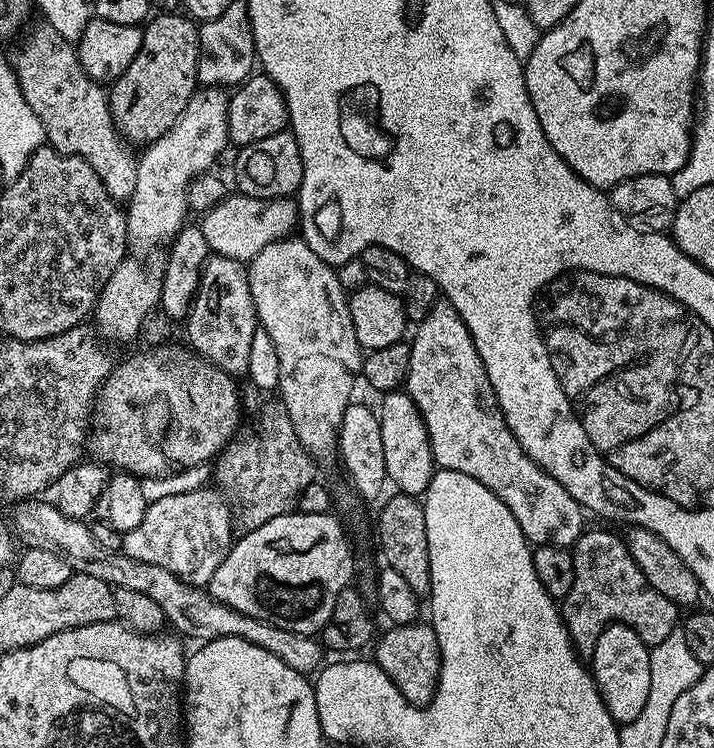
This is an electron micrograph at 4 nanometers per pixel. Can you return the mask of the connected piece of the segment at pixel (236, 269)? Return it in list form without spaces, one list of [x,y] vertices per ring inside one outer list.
[[[215,254],[209,255],[208,261],[204,264],[204,273],[192,309],[186,317],[187,324],[188,340],[192,343],[191,351],[195,355],[216,368],[221,368],[227,376],[247,377],[250,345],[258,321],[254,298],[250,294],[248,270],[241,261]]]

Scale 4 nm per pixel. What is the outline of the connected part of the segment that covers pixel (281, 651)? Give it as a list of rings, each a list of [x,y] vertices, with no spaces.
[[[29,498],[19,501],[13,508],[16,509],[12,512],[12,520],[10,519],[11,527],[17,537],[22,536],[24,538],[23,543],[27,547],[54,550],[54,554],[62,554],[62,558],[66,558],[66,562],[70,562],[73,573],[81,572],[82,574],[90,574],[90,578],[102,578],[102,582],[111,584],[113,589],[122,587],[146,594],[151,600],[158,602],[164,611],[167,623],[173,624],[177,628],[173,629],[181,637],[187,638],[189,636],[190,639],[196,640],[195,642],[207,642],[218,638],[242,638],[246,642],[254,642],[255,646],[260,646],[267,653],[274,654],[279,661],[286,662],[286,665],[290,666],[291,669],[303,674],[315,673],[325,663],[326,649],[319,639],[312,636],[299,636],[294,630],[274,626],[270,621],[257,616],[242,614],[242,610],[234,610],[222,602],[213,600],[207,587],[199,588],[193,584],[182,582],[182,578],[170,574],[170,570],[165,570],[162,566],[154,566],[154,562],[138,562],[138,558],[130,558],[123,550],[119,552],[106,550],[106,546],[100,545],[98,538],[94,538],[91,527],[85,521],[66,518],[66,514],[62,514],[62,510],[58,510],[55,503],[48,501],[47,504],[44,498]]]

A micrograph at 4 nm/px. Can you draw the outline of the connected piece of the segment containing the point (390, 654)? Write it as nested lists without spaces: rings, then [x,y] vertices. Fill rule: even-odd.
[[[431,623],[398,624],[387,629],[384,637],[374,644],[374,662],[394,686],[407,698],[409,704],[423,706],[432,701],[440,681],[440,647]],[[380,640],[380,641],[379,641]]]

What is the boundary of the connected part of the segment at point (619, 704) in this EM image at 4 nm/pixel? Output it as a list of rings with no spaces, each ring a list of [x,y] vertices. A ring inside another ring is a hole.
[[[617,623],[606,625],[602,634],[598,634],[598,642],[592,651],[590,671],[602,694],[602,702],[606,702],[606,710],[610,710],[610,718],[614,718],[617,725],[623,726],[634,722],[634,718],[642,714],[642,709],[646,706],[646,698],[650,694],[650,648],[642,642],[642,638],[633,628]]]

